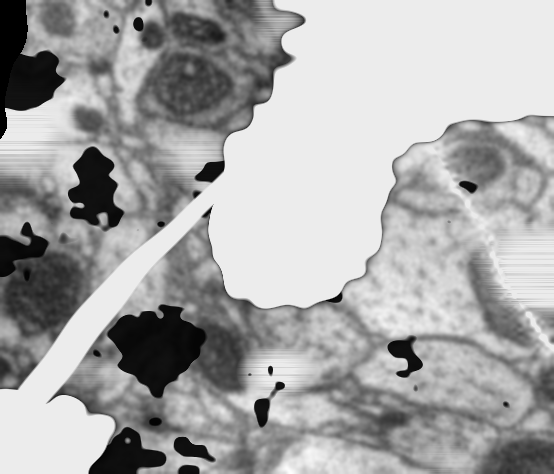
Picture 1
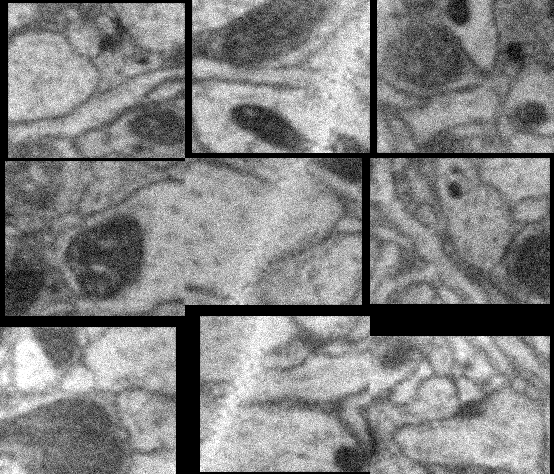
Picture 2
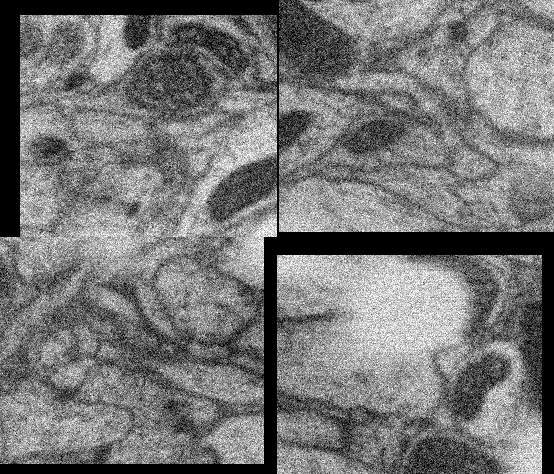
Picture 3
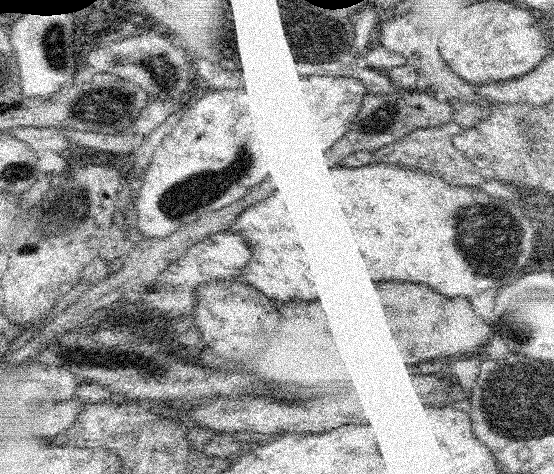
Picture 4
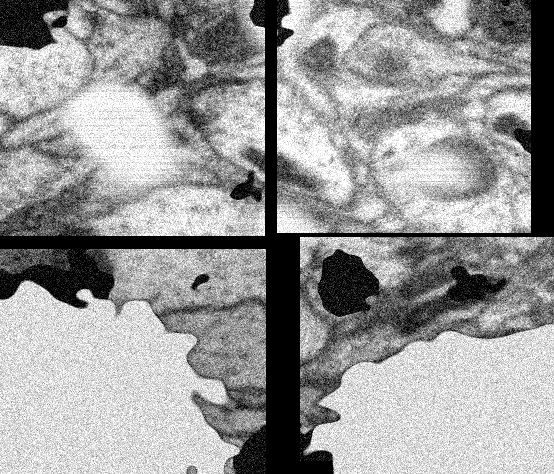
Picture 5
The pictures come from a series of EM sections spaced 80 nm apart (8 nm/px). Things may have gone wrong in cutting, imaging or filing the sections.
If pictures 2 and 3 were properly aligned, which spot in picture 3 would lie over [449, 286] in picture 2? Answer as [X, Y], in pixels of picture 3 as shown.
[81, 308]

